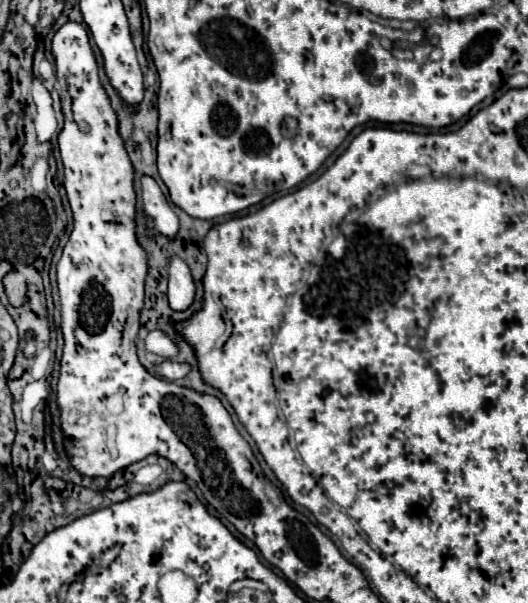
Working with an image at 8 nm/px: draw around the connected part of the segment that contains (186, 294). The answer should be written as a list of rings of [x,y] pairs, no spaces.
[[[178,256],[170,258],[170,284],[168,284],[168,302],[172,310],[186,310],[192,300],[194,300],[194,282],[192,282],[192,274],[190,268],[186,266],[186,262]]]

